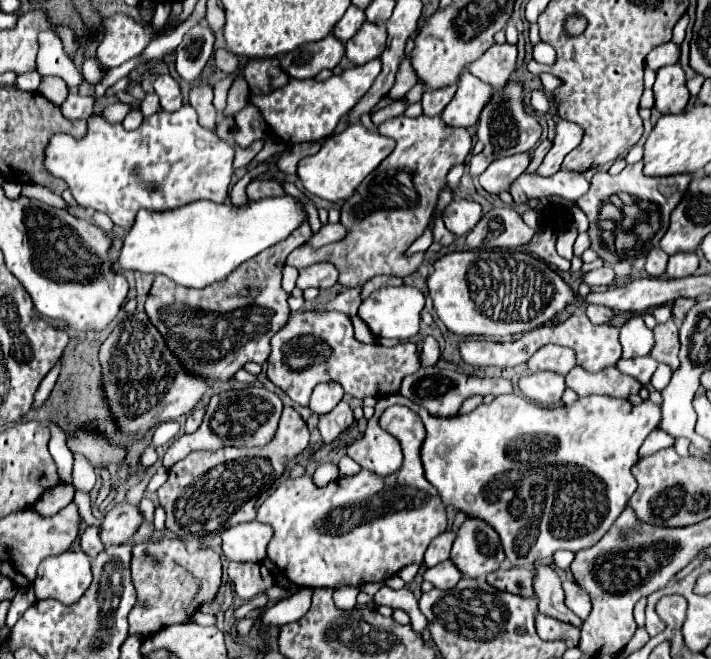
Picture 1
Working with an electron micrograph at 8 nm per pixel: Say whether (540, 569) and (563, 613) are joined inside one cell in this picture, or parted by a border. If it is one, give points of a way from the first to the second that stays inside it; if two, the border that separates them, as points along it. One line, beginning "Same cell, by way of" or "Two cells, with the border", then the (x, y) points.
Same cell, by way of (550, 611)

